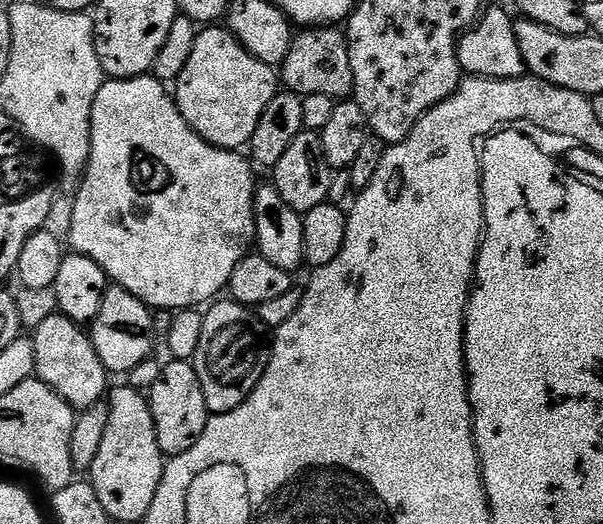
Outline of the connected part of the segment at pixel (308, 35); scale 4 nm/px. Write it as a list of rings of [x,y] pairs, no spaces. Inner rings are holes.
[[[311,27],[292,36],[289,55],[281,66],[281,85],[284,90],[305,98],[309,95],[329,95],[347,99],[354,94],[353,67],[349,67],[349,47],[346,32],[335,27]]]

